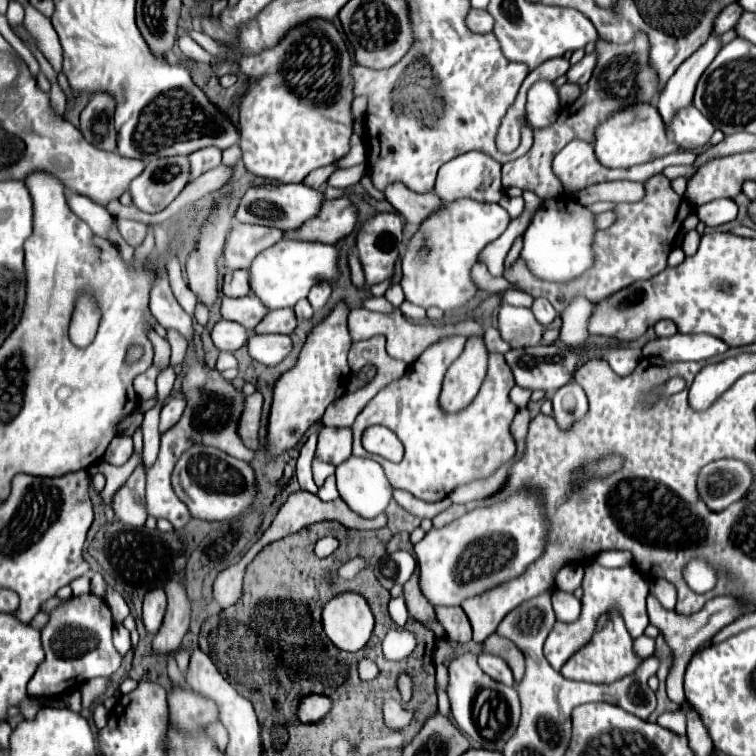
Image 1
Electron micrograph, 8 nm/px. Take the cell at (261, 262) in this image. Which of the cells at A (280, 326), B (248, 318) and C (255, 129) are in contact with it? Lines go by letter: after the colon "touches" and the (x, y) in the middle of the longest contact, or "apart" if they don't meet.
A: touches (280, 308)
B: touches (260, 300)
C: apart

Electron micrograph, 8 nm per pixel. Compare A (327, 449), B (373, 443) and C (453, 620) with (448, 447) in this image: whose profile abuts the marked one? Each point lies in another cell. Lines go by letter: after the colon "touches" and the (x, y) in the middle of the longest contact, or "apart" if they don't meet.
A: touches (352, 440)
B: touches (380, 454)
C: apart

